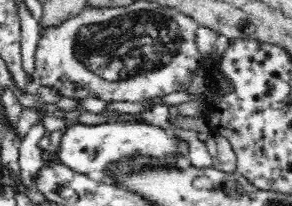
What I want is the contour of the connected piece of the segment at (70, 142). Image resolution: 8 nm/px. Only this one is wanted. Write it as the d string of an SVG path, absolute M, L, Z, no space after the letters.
M131 120L129 122L105 122L99 125L78 123L68 126L60 140L60 148L56 154L64 165L86 174L94 181L105 181L104 173L108 164L139 155L151 159L188 158L189 145L187 141L175 134L167 134L165 129Z

